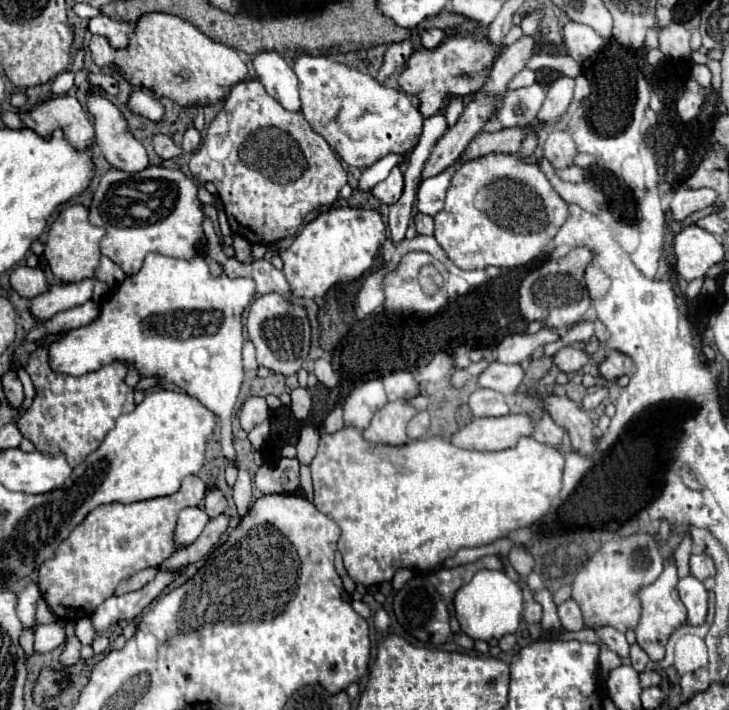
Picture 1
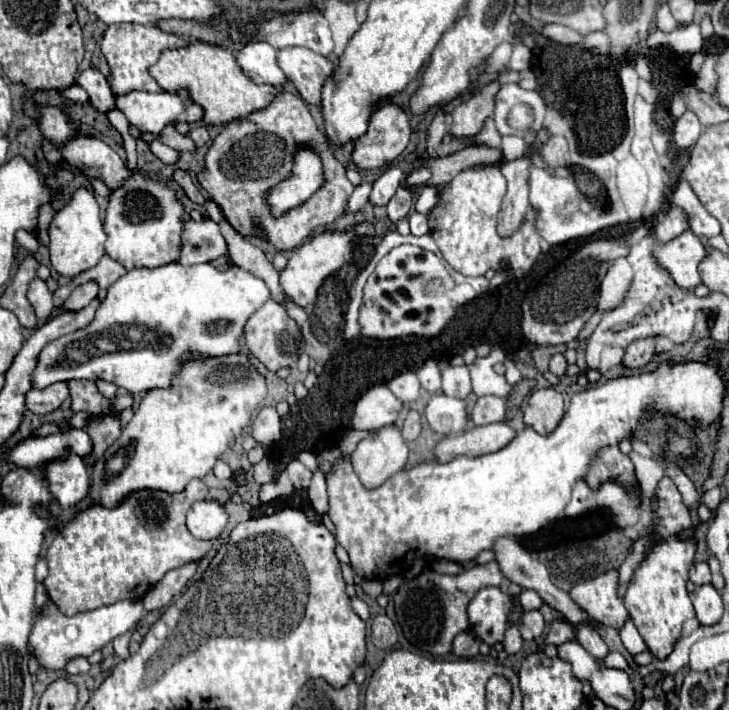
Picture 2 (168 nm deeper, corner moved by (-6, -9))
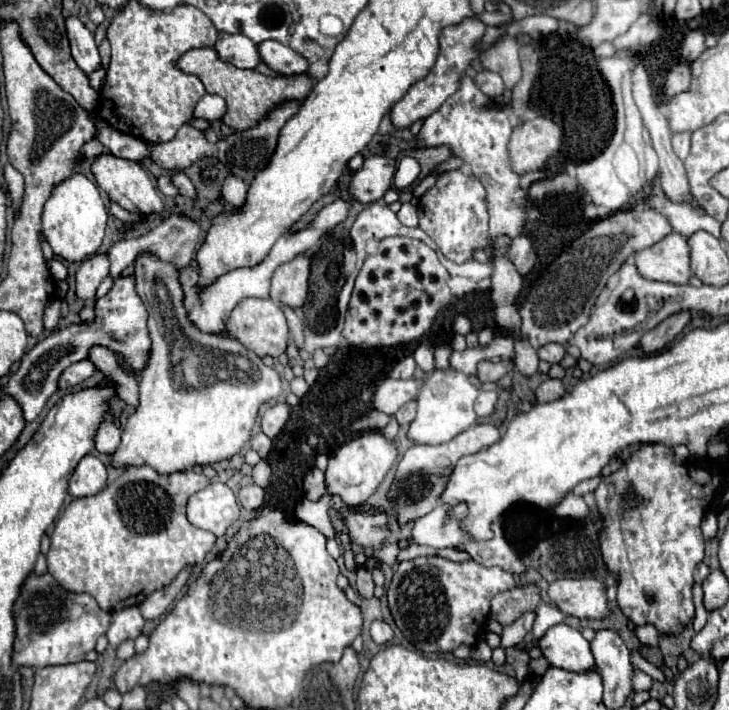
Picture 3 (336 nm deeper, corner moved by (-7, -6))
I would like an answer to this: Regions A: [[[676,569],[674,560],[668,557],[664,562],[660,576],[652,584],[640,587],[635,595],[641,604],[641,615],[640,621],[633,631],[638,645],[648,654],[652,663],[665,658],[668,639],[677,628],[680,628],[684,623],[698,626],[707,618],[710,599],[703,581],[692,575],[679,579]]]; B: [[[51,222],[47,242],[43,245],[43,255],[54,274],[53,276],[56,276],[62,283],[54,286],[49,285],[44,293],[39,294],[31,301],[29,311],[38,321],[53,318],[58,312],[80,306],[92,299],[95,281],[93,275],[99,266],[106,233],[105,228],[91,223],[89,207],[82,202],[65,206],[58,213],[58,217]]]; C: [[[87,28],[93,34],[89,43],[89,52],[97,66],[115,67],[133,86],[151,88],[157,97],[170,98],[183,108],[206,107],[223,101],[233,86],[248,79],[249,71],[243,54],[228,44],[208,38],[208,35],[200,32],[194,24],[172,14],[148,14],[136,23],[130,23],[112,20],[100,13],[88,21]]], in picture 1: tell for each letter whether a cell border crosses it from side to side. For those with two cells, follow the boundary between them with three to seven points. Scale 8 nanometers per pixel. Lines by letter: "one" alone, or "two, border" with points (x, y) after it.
A: two, border (679, 579), (676, 587), (686, 610), (687, 622)
B: two, border (92, 278), (84, 277), (77, 281), (62, 283)
C: two, border (133, 23), (133, 32), (127, 46), (123, 48), (114, 49), (101, 35), (93, 35)

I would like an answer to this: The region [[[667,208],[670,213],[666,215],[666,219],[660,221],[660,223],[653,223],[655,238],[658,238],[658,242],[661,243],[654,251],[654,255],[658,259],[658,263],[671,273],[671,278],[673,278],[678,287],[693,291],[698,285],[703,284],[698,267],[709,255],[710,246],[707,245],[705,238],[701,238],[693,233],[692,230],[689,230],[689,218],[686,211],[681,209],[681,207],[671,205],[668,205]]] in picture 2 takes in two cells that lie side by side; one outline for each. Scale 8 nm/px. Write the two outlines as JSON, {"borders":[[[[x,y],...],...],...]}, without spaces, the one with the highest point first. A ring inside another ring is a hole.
{"borders":[[[[668,205],[667,208],[670,210],[670,213],[666,215],[666,219],[660,221],[660,223],[653,223],[655,238],[658,238],[658,242],[661,244],[676,239],[681,233],[684,233],[684,231],[690,228],[686,211],[681,209],[681,207],[671,205]]],[[[692,230],[684,231],[676,239],[659,245],[655,258],[669,273],[681,289],[693,291],[702,285],[699,264],[709,255],[710,246]]]]}

